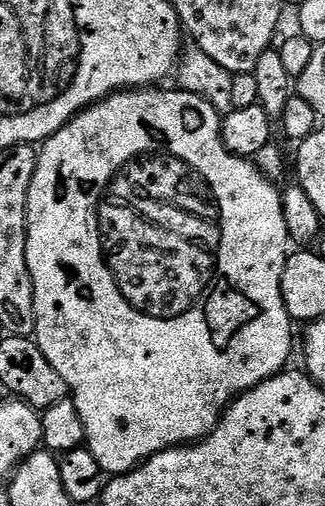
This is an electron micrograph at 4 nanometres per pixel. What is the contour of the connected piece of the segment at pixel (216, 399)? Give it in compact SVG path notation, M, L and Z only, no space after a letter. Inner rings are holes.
M147 87L145 89L123 89L112 93L102 101L96 101L93 105L77 113L69 123L60 131L56 131L45 141L41 142L38 149L38 162L36 171L32 175L32 183L28 187L28 203L26 204L26 258L28 259L28 271L34 288L34 336L33 340L38 342L40 351L56 367L60 379L64 379L69 396L76 403L76 411L80 411L80 419L84 419L86 428L85 448L96 455L96 463L107 475L127 473L130 469L147 461L152 455L156 455L165 449L177 449L180 445L197 443L203 437L207 437L218 425L218 421L226 412L231 401L237 399L242 393L254 389L260 383L264 383L269 377L275 377L277 373L283 372L290 361L290 352L294 349L294 329L292 319L284 307L282 298L282 276L288 256L288 248L291 244L288 235L288 227L284 223L284 207L282 206L282 194L279 186L271 181L258 169L253 160L232 155L224 147L222 142L222 117L214 109L210 101L198 94L186 93L178 87L173 89L162 89L166 87Z

